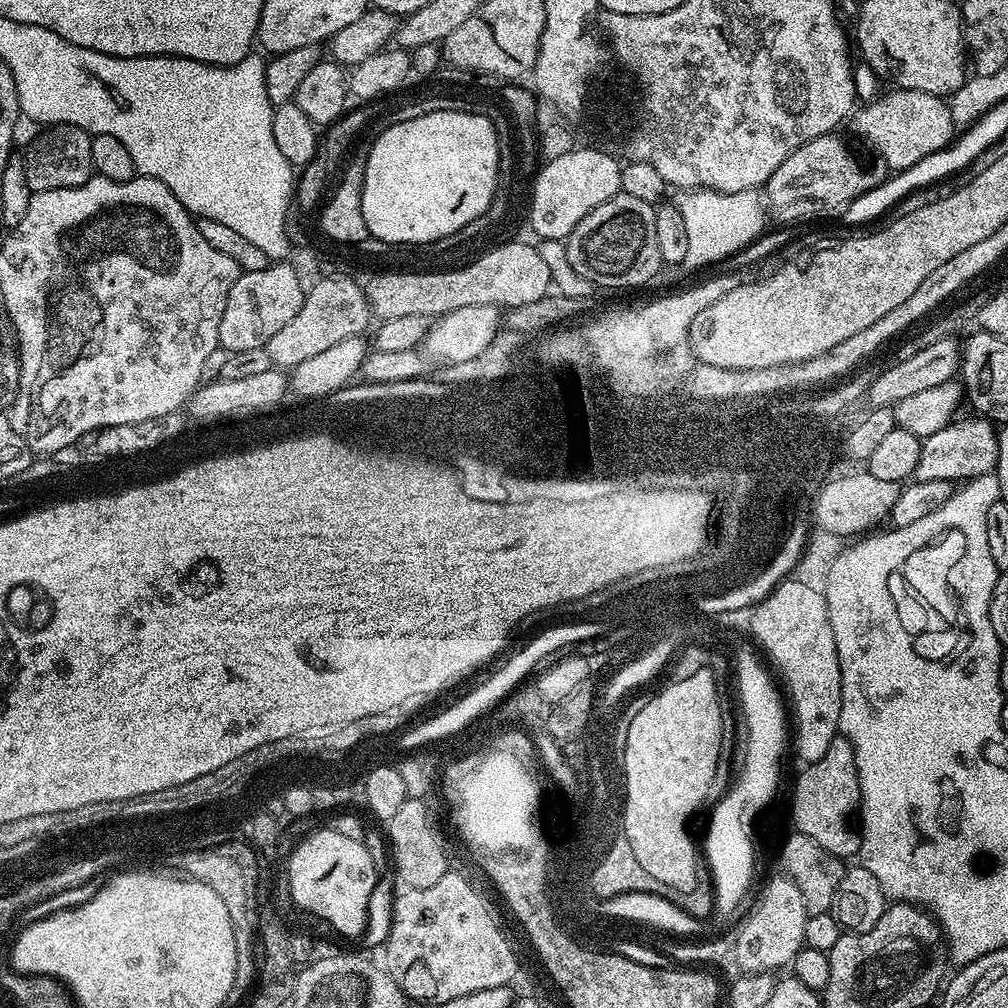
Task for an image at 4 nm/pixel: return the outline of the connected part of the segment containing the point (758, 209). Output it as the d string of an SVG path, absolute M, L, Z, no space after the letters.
M708 188L684 190L675 197L676 209L686 221L686 258L684 264L704 268L728 260L743 251L765 231L766 204L759 191L712 192Z

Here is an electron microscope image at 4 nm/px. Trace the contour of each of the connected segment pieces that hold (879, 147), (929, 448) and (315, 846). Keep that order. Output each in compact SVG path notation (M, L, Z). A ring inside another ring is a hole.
M896 88L891 91L885 91L876 99L860 106L864 108L857 107L850 120L853 130L880 155L877 157L889 169L903 170L912 167L927 155L942 151L952 144L954 112L945 97L909 88Z
M971 418L972 420L953 419L945 428L938 430L934 434L923 437L916 463L914 479L918 482L940 482L950 480L953 482L967 482L975 476L987 476L993 473L997 464L999 435L995 425L983 418Z
M327 826L308 832L303 839L301 850L286 861L288 892L293 902L302 911L325 920L334 931L359 937L367 926L367 904L378 877L368 845L364 840L355 841L335 833Z

